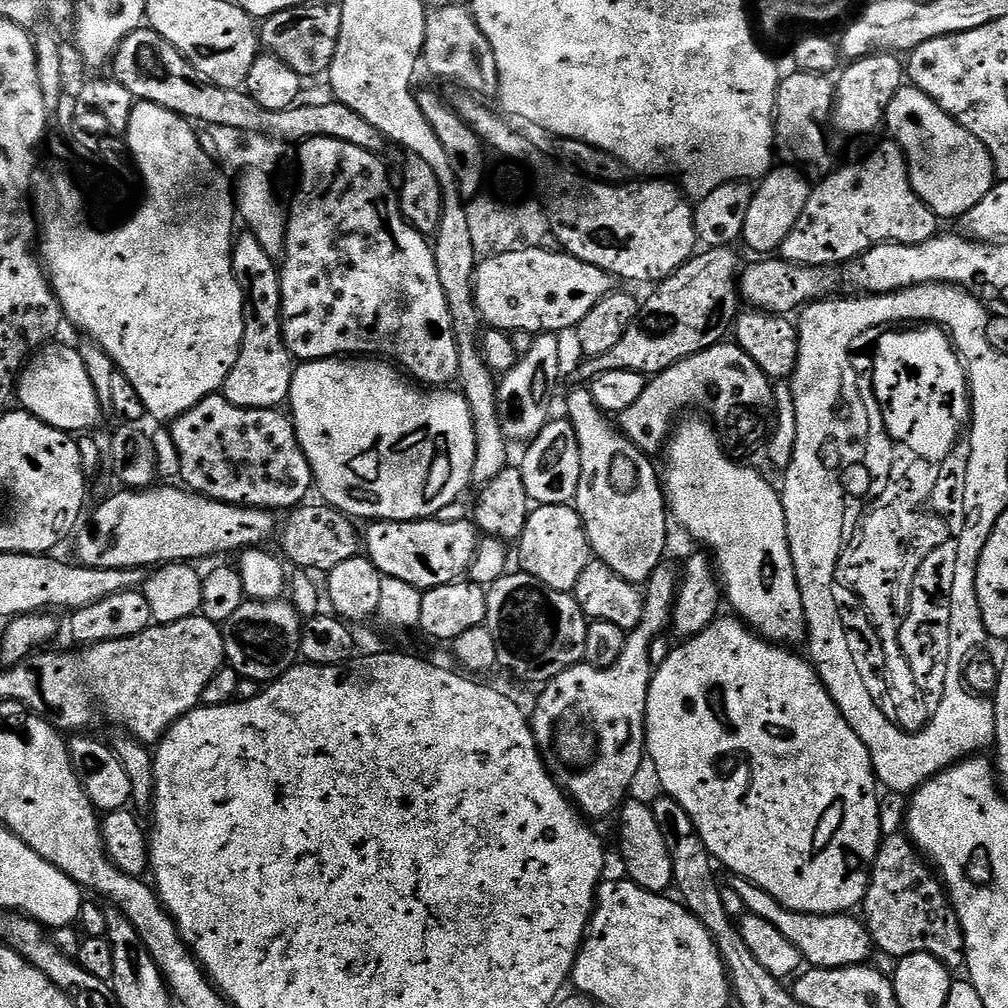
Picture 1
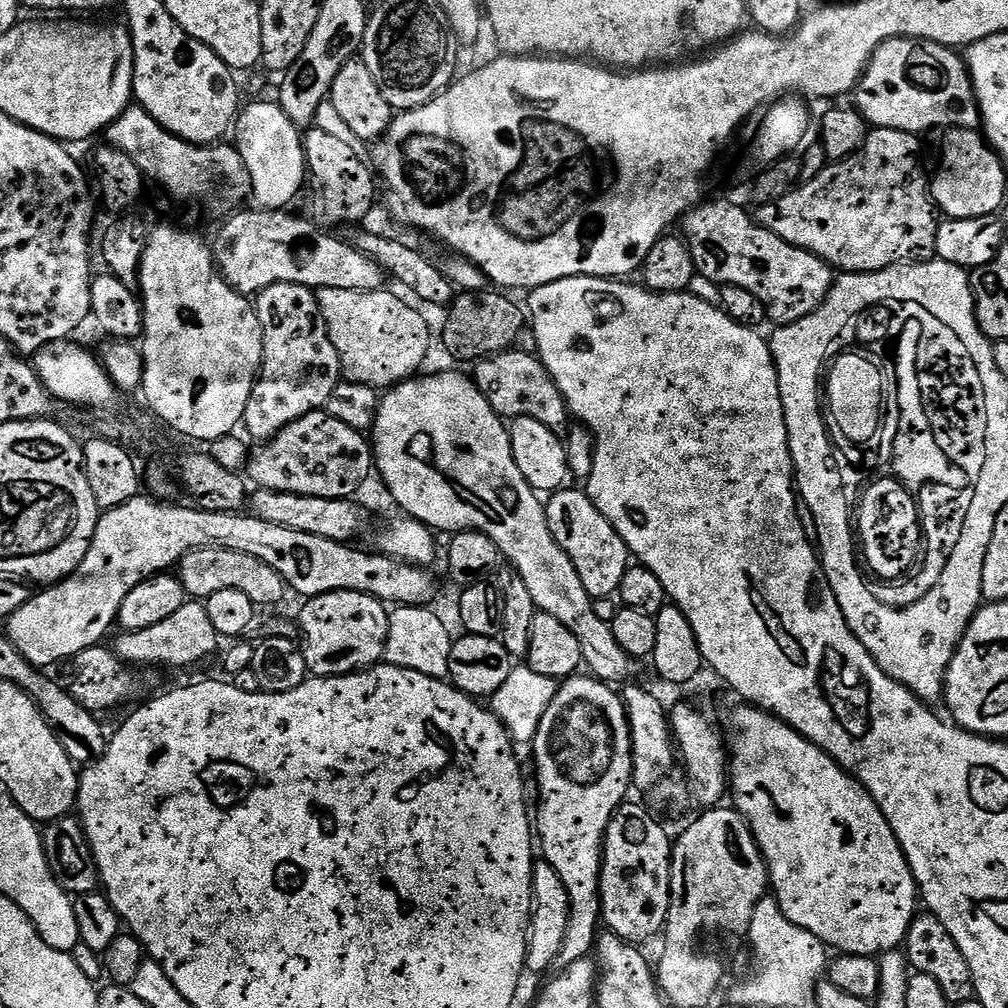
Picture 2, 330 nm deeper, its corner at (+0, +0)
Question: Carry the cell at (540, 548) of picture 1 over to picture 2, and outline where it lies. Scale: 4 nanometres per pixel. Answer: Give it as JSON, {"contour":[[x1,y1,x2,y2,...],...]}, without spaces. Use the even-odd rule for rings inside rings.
{"contour":[[564,486,551,493,546,500,548,525,550,534,554,534,554,542,562,546,578,570,578,578,582,578,582,586,591,594,593,601,615,597,620,591,620,583,630,567,630,553,626,542,614,530,614,526,594,506,587,491,571,486]]}

